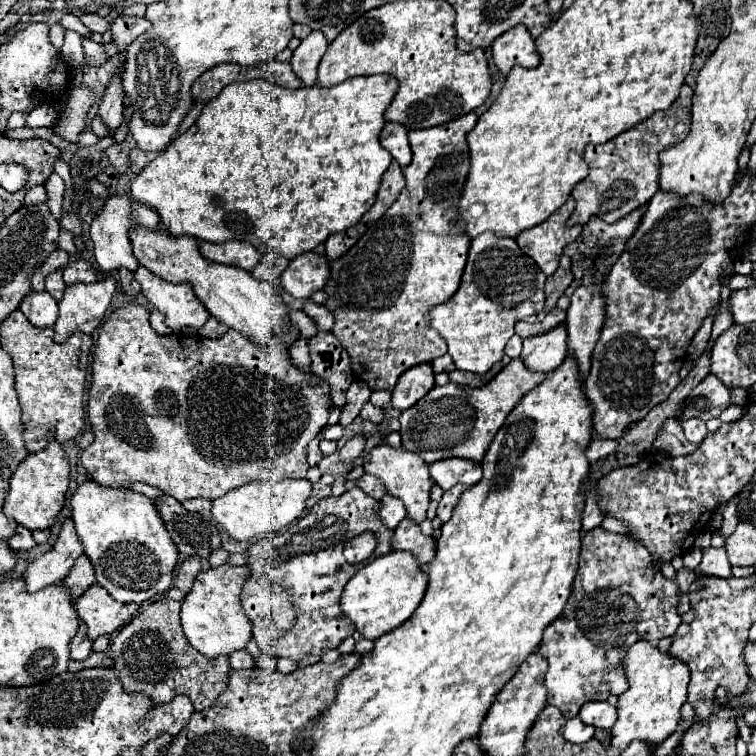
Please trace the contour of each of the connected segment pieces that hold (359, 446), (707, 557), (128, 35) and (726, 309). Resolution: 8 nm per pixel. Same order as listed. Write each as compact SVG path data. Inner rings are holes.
M355 434L353 438L349 438L349 440L345 442L345 446L339 450L341 460L349 464L349 462L353 462L355 458L359 458L359 454L361 454L363 448L365 448L365 442L367 442L367 438L365 438L363 434Z
M707 548L703 550L703 560L701 564L695 568L695 574L713 574L713 576L731 576L731 566L729 566L729 558L725 548Z
M119 16L113 26L111 26L111 34L113 34L113 42L117 46L119 52L125 52L125 48L143 32L147 32L151 26L151 22L147 18L135 18L135 16Z
M725 302L725 304L721 306L721 310L719 310L717 314L715 314L711 340L717 340L717 338L719 338L719 334L721 334L723 330L727 330L727 328L729 328L731 324L733 324L733 314L731 314L731 306L729 306L729 302Z

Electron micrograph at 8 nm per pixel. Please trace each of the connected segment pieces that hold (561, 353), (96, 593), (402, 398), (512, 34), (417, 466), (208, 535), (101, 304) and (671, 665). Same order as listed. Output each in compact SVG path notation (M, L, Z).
M557 326L547 334L539 334L523 340L521 360L533 372L551 372L561 366L567 356L567 330Z
M93 584L77 602L75 610L87 624L87 636L95 640L101 634L113 634L123 628L135 614L137 604L117 602L103 586Z
M417 364L409 368L401 378L397 380L393 388L391 406L397 410L411 408L417 400L421 400L431 388L435 386L435 374L431 364Z
M515 26L509 32L501 34L491 48L495 66L503 76L507 76L509 70L517 64L523 68L535 68L541 60L541 56L535 50L535 42L525 30L525 26Z
M379 442L367 456L363 462L363 468L367 474L373 474L377 478L381 478L381 482L385 484L387 492L395 498L401 498L407 506L407 514L409 518L413 518L413 522L423 522L427 516L427 508L429 508L429 500L431 500L431 488L433 488L433 478L429 474L429 466L425 464L425 460L421 456L417 456L415 452L409 452L405 448L391 448L385 442Z
M163 494L163 498L157 500L155 504L181 554L209 558L211 552L221 548L219 530L205 516L185 510L181 502L177 502L167 494Z
M103 278L93 284L73 284L67 286L63 300L59 302L59 318L53 326L55 340L65 342L77 332L91 334L103 320L113 292L115 292L115 278Z
M637 642L625 656L623 662L629 690L619 696L617 702L617 722L611 728L611 744L617 750L625 750L631 740L643 740L659 746L667 736L671 736L681 718L681 706L687 700L687 684L691 670L679 658L661 652L649 642Z

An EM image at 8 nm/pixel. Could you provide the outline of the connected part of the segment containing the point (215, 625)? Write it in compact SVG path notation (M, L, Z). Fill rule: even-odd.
M223 564L219 568L201 570L195 578L191 592L185 596L181 606L181 626L185 638L193 648L209 658L229 656L243 650L251 640L251 620L245 616L241 606L241 590L249 578L247 566Z

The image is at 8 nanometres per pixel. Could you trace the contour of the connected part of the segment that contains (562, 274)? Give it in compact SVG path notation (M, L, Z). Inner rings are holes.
M559 268L553 276L547 278L547 284L545 284L545 298L547 300L545 300L545 308L539 314L539 318L545 318L545 314L557 306L557 300L563 296L563 292L567 290L567 286L571 282L573 282L571 270L563 270L563 268Z

